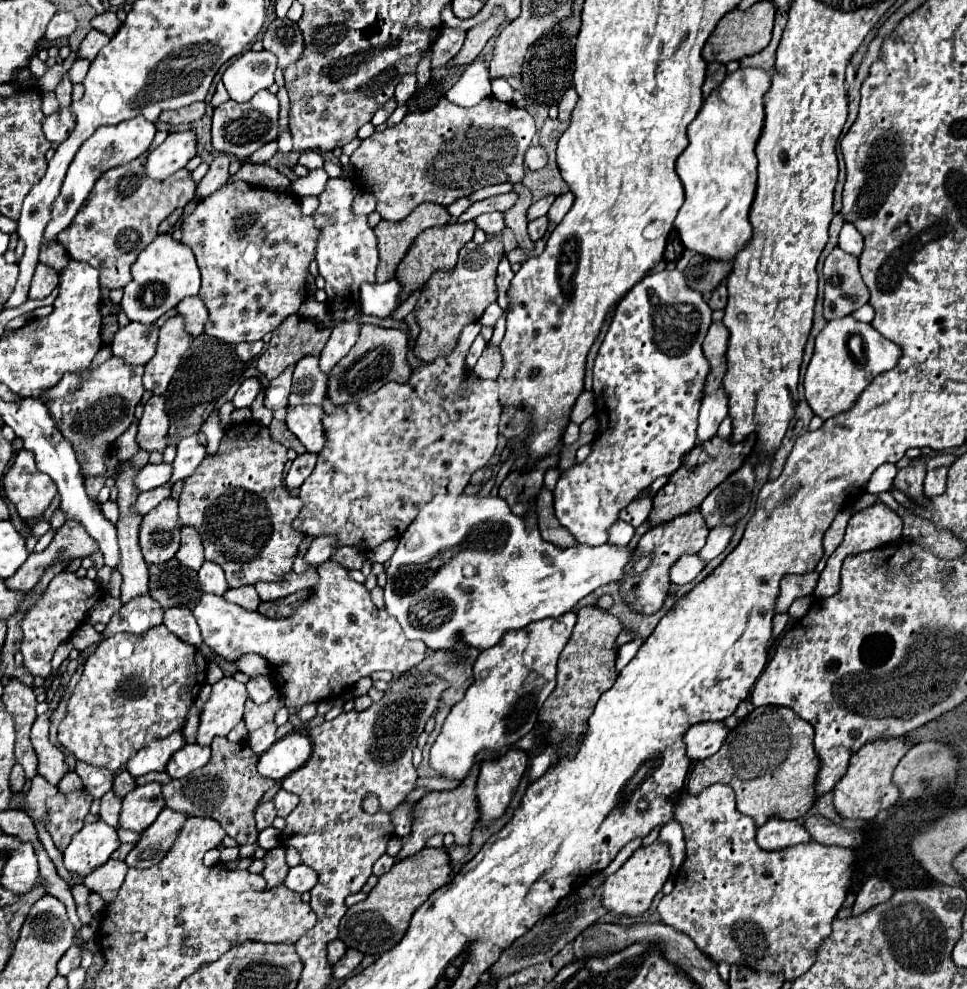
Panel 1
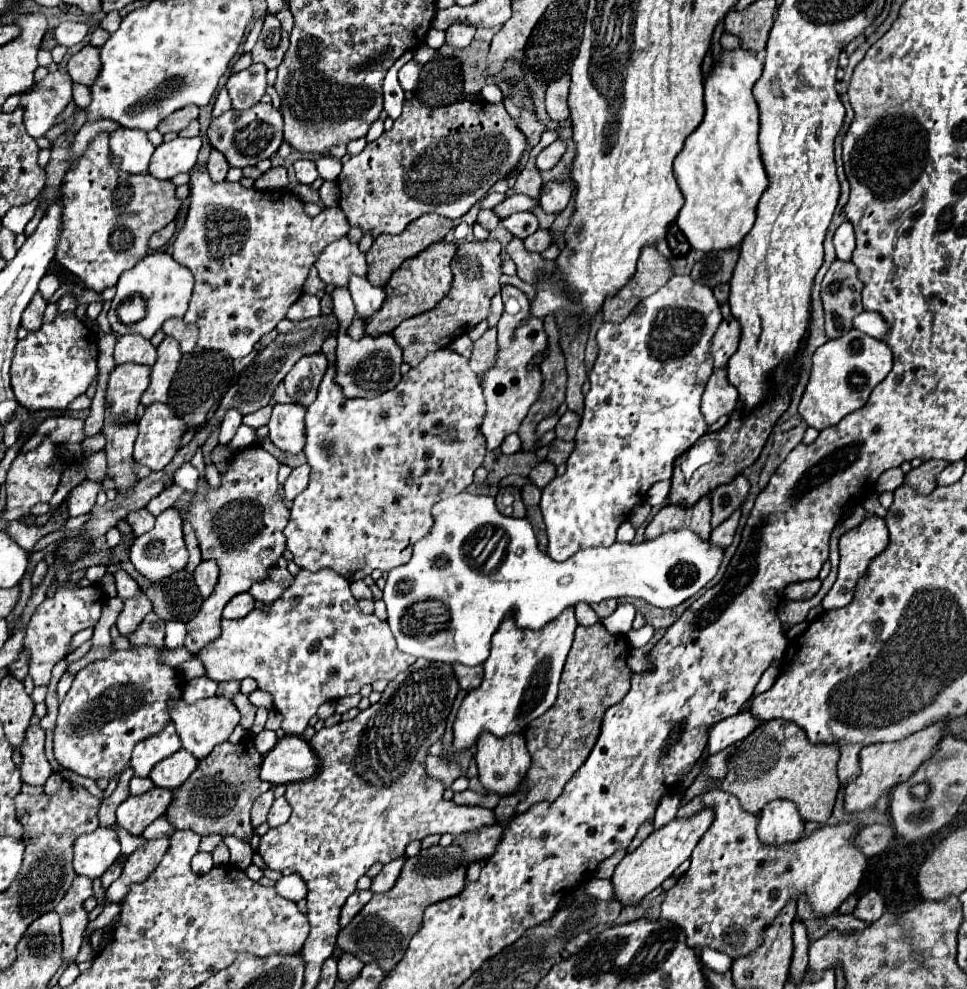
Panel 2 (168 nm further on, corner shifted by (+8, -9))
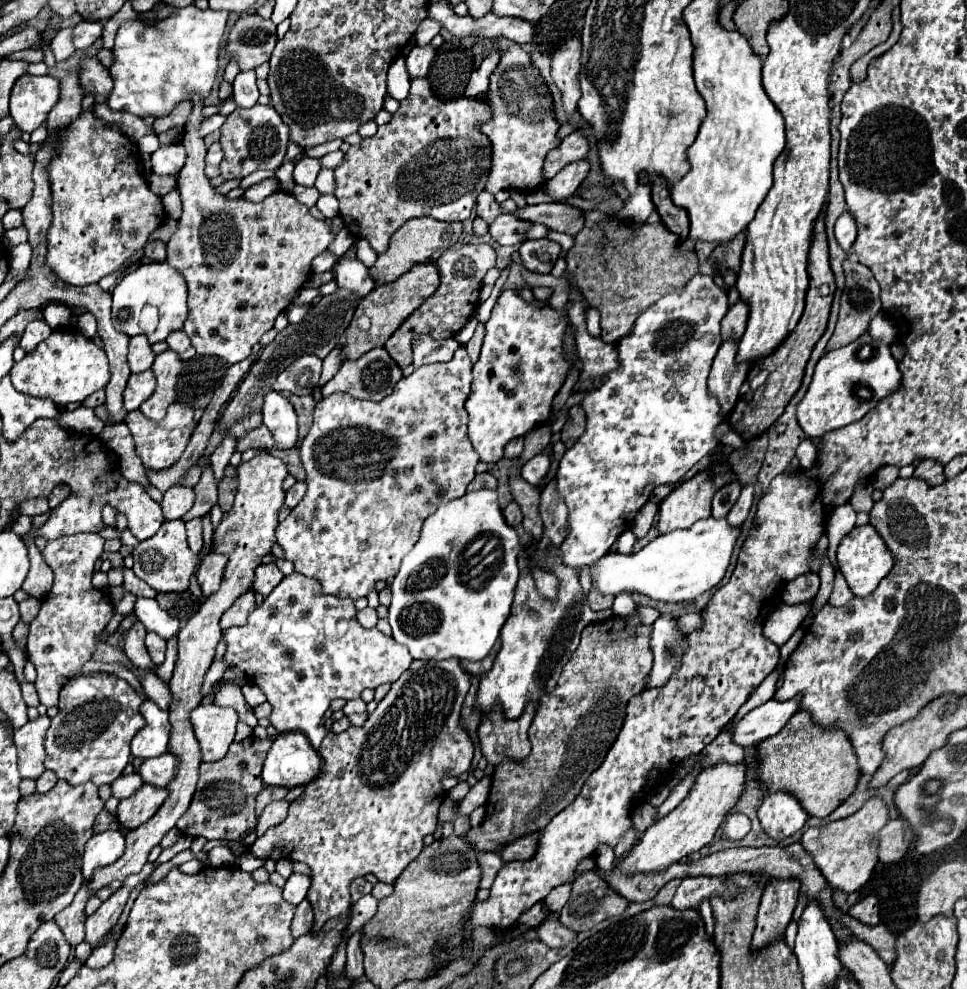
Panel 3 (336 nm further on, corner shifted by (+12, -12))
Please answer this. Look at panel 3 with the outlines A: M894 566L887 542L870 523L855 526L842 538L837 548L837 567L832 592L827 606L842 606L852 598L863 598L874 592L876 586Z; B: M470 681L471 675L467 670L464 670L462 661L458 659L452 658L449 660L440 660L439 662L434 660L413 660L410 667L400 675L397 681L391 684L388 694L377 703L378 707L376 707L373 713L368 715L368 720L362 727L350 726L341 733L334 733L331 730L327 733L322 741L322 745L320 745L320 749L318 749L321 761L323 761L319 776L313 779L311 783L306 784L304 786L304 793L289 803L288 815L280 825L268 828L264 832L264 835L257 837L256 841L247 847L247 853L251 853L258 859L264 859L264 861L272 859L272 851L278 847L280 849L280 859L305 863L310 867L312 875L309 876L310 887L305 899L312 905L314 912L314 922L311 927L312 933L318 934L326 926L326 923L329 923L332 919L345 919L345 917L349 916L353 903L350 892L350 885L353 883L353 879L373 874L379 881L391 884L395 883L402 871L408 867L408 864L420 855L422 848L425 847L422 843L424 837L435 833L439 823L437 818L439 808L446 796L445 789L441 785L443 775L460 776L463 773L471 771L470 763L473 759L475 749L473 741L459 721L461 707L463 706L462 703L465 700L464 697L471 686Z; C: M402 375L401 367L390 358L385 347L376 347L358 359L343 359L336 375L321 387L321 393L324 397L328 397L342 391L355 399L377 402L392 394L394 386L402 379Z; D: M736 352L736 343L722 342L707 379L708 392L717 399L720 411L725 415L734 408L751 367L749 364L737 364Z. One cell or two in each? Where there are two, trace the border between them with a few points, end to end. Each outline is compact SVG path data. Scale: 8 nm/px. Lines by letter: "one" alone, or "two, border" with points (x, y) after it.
A: two, border (838, 569), (846, 583), (855, 597)
B: one
C: one
D: one

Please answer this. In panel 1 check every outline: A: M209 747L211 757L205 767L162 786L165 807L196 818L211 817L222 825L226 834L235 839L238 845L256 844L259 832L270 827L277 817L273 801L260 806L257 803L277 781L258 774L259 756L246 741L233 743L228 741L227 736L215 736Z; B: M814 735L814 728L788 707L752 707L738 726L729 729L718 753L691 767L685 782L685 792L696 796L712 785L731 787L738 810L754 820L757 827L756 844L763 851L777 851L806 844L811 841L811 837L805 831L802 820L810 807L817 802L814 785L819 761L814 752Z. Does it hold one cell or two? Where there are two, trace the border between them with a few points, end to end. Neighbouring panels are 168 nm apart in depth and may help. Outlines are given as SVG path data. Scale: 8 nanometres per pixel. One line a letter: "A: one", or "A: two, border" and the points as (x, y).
A: two, border (257, 806), (254, 809), (254, 822), (255, 827), (259, 831)
B: two, border (801, 821), (799, 819), (773, 817), (768, 818), (757, 828)

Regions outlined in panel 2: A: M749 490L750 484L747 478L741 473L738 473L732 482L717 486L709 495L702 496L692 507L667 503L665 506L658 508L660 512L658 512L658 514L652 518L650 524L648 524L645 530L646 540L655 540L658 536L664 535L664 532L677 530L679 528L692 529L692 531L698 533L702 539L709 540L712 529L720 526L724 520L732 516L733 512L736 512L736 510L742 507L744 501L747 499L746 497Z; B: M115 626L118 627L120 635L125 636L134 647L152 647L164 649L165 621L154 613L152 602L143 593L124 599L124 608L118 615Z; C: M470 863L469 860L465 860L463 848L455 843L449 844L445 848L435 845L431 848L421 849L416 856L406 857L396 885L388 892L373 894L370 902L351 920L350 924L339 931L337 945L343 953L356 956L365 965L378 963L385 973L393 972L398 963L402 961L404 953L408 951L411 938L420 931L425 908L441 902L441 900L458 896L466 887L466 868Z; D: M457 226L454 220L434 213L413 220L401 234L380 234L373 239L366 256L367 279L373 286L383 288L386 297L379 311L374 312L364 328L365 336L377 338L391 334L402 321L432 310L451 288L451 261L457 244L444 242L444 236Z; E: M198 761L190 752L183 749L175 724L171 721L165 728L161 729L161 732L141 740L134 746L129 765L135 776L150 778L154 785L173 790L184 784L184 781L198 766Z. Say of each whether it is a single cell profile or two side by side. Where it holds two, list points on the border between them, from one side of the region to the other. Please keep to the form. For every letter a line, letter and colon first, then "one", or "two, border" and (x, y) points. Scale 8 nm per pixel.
A: two, border (709, 495), (710, 524), (712, 528)
B: two, border (152, 611), (143, 618), (128, 638)
C: one
D: two, border (443, 241), (435, 241), (416, 255), (406, 259), (392, 273), (383, 287)
E: two, border (182, 749), (161, 759), (146, 776)

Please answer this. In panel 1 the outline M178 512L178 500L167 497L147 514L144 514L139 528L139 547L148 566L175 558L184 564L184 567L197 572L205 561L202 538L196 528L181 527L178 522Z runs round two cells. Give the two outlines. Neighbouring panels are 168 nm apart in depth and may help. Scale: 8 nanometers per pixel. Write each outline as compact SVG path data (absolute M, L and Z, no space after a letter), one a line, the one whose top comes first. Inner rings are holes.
M167 497L144 514L139 528L139 547L148 566L175 558L181 543L178 512L178 500Z
M181 527L181 543L175 559L194 572L200 570L205 561L204 547L202 538L196 528Z

